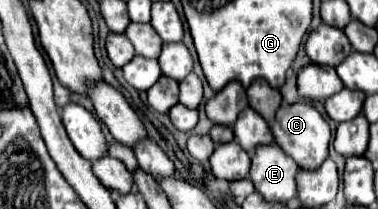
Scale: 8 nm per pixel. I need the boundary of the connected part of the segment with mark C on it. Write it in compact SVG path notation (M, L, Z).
M307 101L293 103L293 105L281 105L275 121L271 123L271 131L275 137L275 143L291 157L301 169L317 169L325 157L327 157L327 147L331 139L331 129L329 123L321 117L321 113Z

